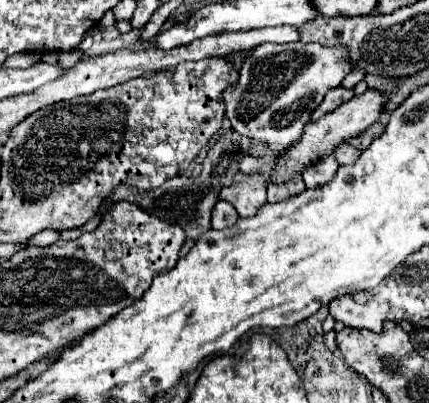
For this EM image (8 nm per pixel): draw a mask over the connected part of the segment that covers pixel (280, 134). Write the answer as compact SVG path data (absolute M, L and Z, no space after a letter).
M260 44L244 60L240 68L240 80L232 88L224 90L226 116L232 124L238 124L242 136L264 140L274 150L284 150L288 144L300 138L302 128L310 122L312 110L324 100L324 94L340 86L342 78L352 70L348 50L344 46L320 46L320 44Z

